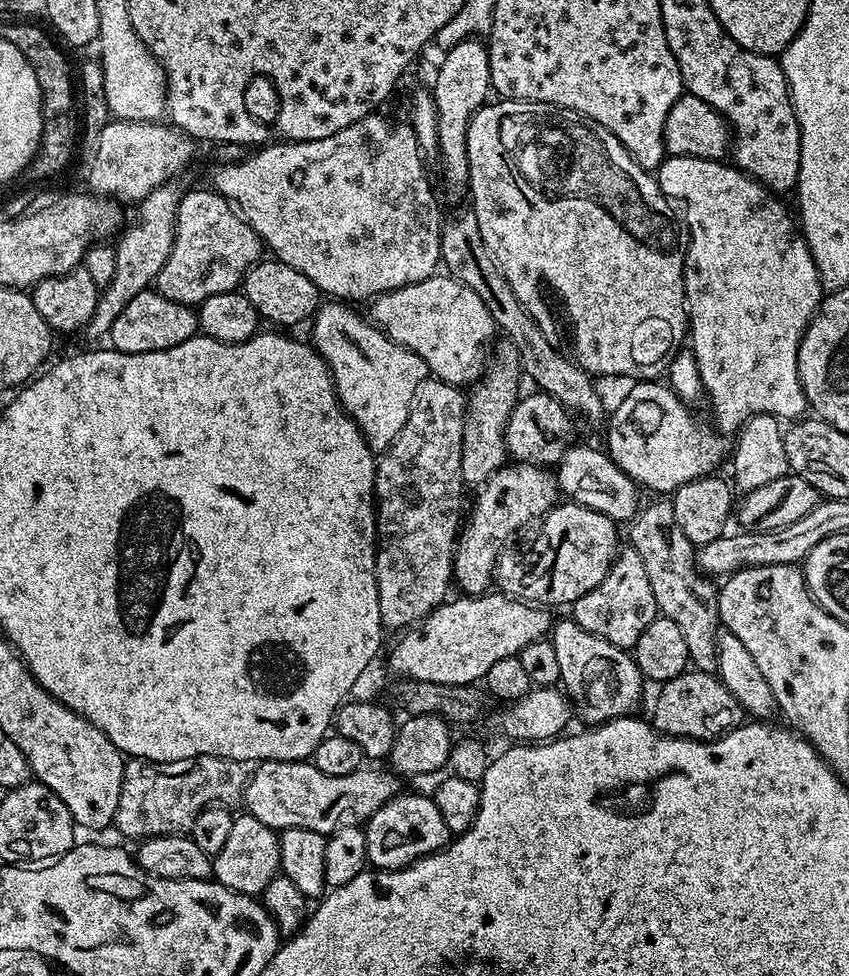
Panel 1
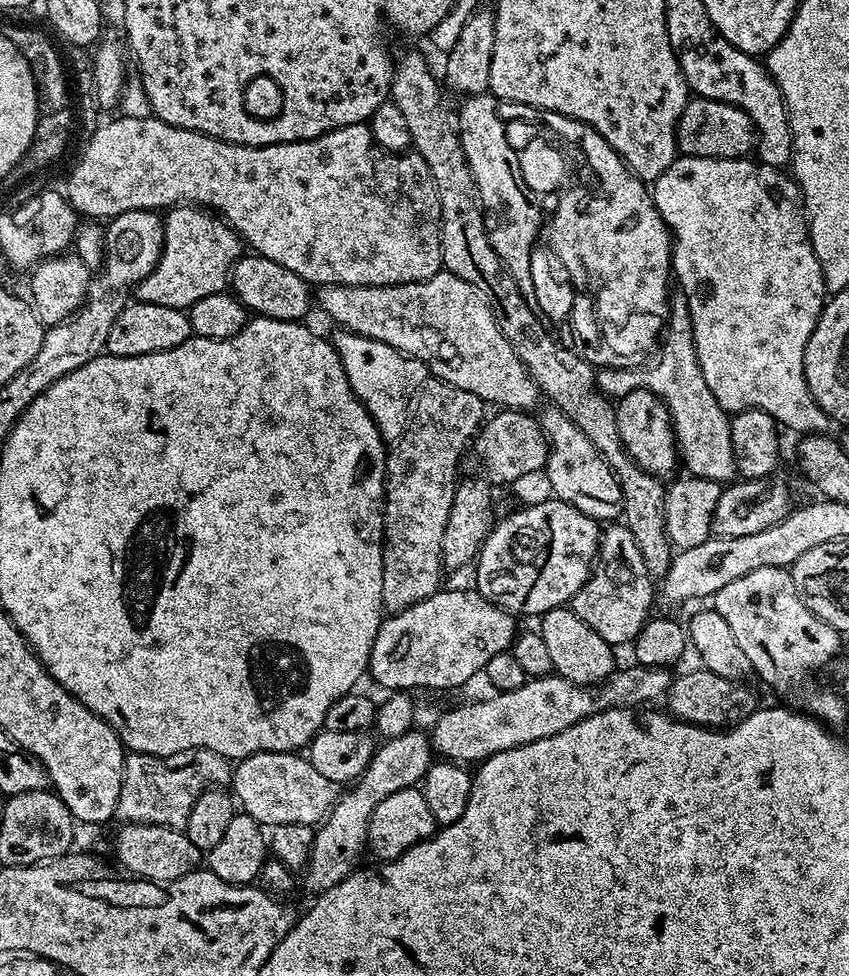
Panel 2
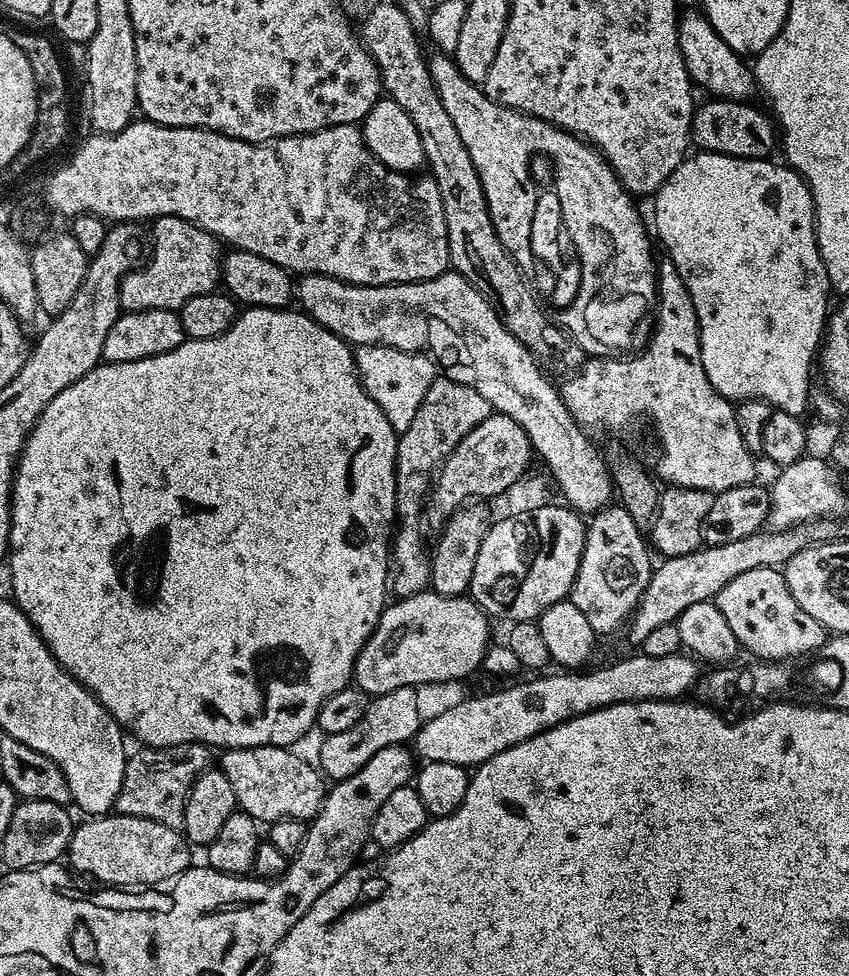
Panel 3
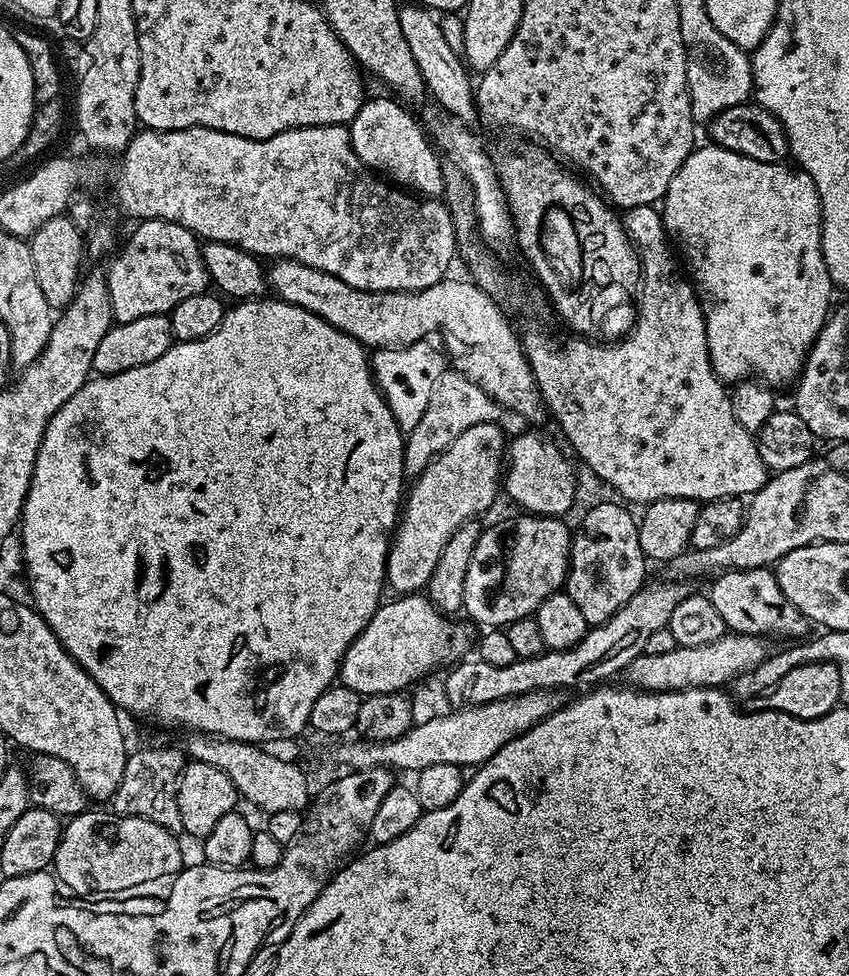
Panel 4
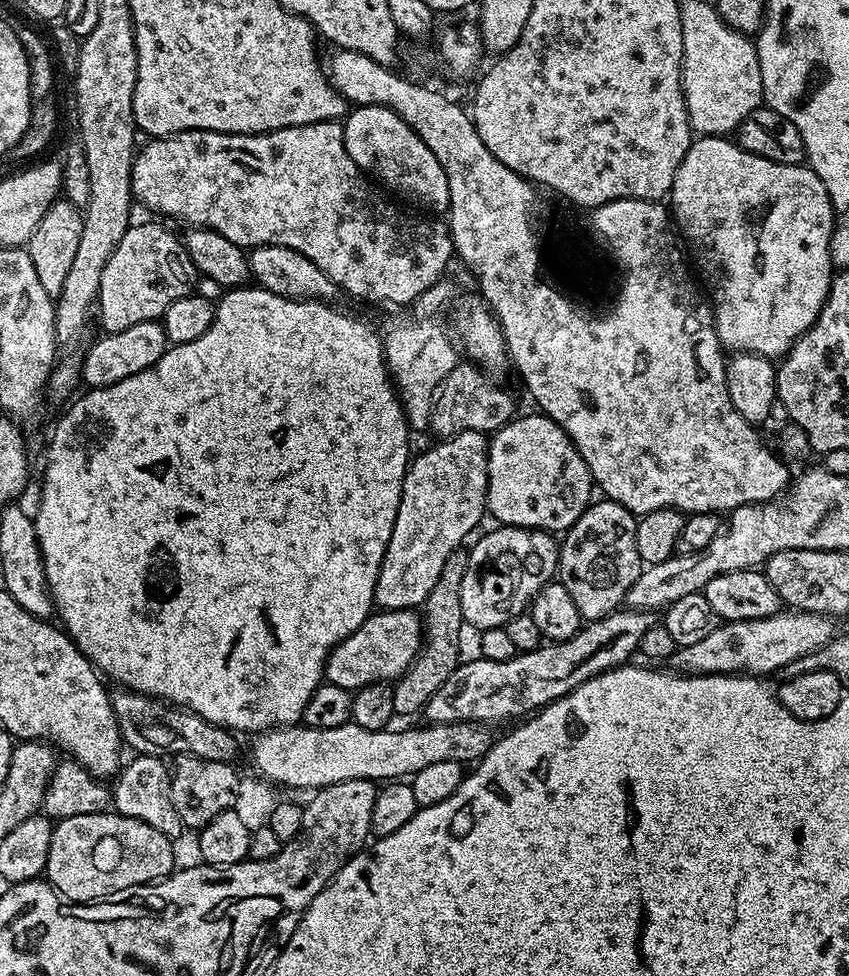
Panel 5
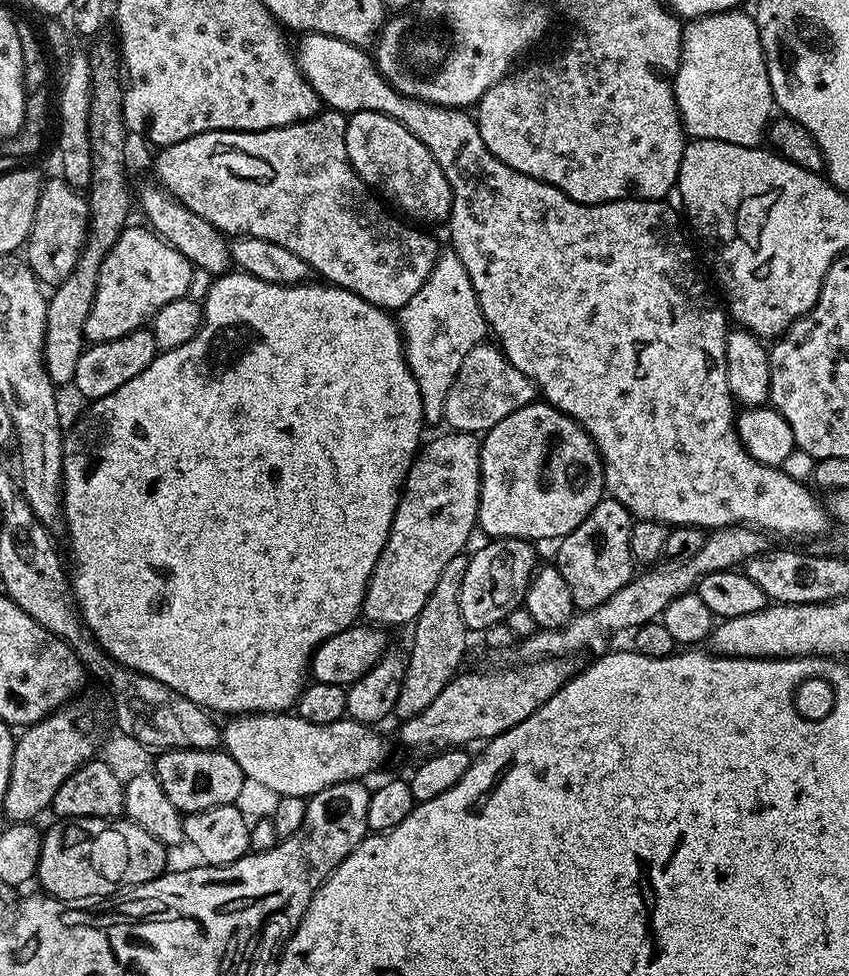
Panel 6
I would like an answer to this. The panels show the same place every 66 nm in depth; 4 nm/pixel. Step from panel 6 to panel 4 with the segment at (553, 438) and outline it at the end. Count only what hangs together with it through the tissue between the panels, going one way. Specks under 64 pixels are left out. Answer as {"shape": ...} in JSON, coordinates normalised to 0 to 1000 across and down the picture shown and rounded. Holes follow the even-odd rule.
{"shape":[[[617,443],[604,451],[602,448],[596,459],[591,500],[596,508],[598,504],[600,510],[612,519],[609,522],[628,529],[668,530],[678,512],[678,484],[674,481],[675,472],[664,468],[665,460],[661,459],[631,443]]]}

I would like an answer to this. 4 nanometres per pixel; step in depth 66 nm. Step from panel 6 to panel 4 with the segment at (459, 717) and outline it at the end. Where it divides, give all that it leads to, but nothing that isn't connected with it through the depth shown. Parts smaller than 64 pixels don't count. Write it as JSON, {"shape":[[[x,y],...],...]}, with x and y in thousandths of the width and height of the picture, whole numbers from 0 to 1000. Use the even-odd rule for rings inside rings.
{"shape":[[[787,596],[792,598],[773,598],[760,600],[728,625],[714,637],[694,642],[693,648],[675,664],[663,664],[661,668],[643,666],[637,672],[623,676],[607,676],[603,681],[580,682],[564,674],[551,674],[538,679],[528,694],[522,694],[525,711],[534,726],[562,725],[577,719],[587,719],[591,715],[614,713],[635,705],[665,707],[664,705],[691,706],[694,703],[707,703],[721,692],[734,690],[747,674],[759,671],[761,657],[770,645],[787,642],[789,629],[813,609],[813,602],[806,596]]]}

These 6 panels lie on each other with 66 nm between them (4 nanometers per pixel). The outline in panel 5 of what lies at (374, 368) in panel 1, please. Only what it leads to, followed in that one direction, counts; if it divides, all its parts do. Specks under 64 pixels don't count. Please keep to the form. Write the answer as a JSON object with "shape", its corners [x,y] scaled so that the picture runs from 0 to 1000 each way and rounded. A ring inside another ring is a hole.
{"shape":[[[495,324],[482,332],[464,333],[457,344],[455,342],[451,345],[452,370],[457,373],[457,384],[461,385],[471,412],[476,415],[476,424],[481,427],[481,436],[486,444],[505,442],[516,395],[539,371],[538,353],[530,340],[529,344],[523,337],[521,325]]]}

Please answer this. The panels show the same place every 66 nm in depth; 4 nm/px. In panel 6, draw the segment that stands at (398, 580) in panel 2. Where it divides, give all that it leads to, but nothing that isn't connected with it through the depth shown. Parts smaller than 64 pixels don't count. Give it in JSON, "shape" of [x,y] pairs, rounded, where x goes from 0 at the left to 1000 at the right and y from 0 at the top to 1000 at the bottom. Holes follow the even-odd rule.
{"shape":[[[567,350],[557,355],[554,363],[544,367],[544,375],[539,375],[530,404],[525,404],[522,433],[535,443],[569,445],[587,436],[591,428],[601,428],[605,420],[628,413],[633,406],[631,394],[596,368],[583,351]]]}

